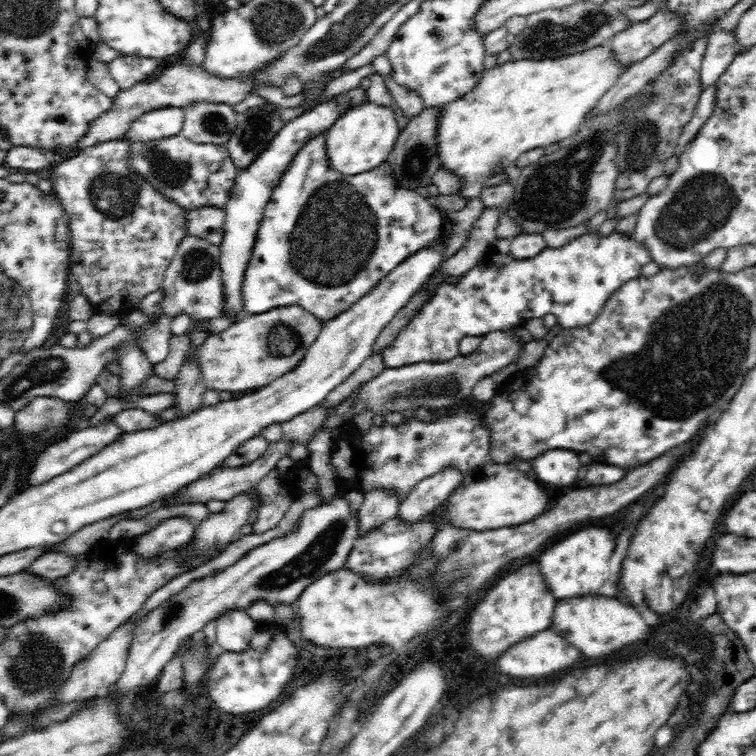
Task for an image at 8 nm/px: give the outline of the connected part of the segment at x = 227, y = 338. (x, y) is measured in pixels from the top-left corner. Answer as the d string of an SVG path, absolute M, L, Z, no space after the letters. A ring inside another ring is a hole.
M298 305L282 306L262 314L248 314L242 320L232 322L223 332L217 335L211 334L206 344L200 346L200 350L196 350L194 354L198 355L198 361L201 363L206 388L210 387L217 391L229 390L241 395L272 384L278 378L298 369L300 362L306 356L306 350L316 342L323 323L314 314Z

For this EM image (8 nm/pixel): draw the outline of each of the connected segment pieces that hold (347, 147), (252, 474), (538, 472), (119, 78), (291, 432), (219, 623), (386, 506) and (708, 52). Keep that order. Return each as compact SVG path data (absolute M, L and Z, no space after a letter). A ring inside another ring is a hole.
M366 100L336 119L326 138L326 154L334 168L343 176L352 176L376 169L384 161L388 161L400 136L394 115L392 107Z
M281 439L275 443L269 443L268 450L260 457L255 458L252 462L245 465L228 467L226 465L219 465L211 470L208 474L201 476L198 480L186 484L181 489L170 494L165 494L158 502L162 506L166 504L174 504L184 506L184 504L206 504L209 500L223 500L228 501L234 496L254 489L258 482L262 480L272 469L276 469L276 462L286 455L286 444Z
M554 449L542 453L531 461L536 480L556 486L570 485L578 478L582 466L580 454L570 449Z
M120 53L118 58L108 63L110 74L121 89L127 89L136 83L148 80L160 65L159 59L124 53Z
M318 406L308 409L306 412L282 423L283 437L299 440L304 445L313 435L313 432L324 422L334 408L319 408Z
M232 610L224 616L215 617L215 630L215 641L226 652L242 654L250 648L250 642L258 631L258 626L246 610Z
M383 490L364 494L364 502L357 517L357 538L362 538L372 530L380 528L390 518L396 518L399 504L400 502L397 502L393 496L387 496Z
M718 30L706 39L705 53L700 68L700 85L702 88L713 85L734 58L742 52L735 30Z

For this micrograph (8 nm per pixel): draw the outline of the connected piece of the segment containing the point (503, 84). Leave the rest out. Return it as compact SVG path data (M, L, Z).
M606 43L562 58L509 61L485 71L468 94L444 105L438 124L440 166L466 179L458 196L467 201L478 198L485 179L502 173L528 150L574 136L590 110L631 65L622 63Z

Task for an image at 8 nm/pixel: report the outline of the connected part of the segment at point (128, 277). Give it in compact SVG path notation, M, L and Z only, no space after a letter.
M108 140L69 156L51 168L48 173L52 172L53 193L69 219L71 261L69 274L74 275L74 281L80 286L80 295L92 304L94 314L109 314L118 310L114 306L116 304L114 298L118 302L128 300L130 304L140 304L146 296L161 288L178 244L187 234L186 211L158 194L149 182L144 182L133 172L129 172L128 153L128 141Z

